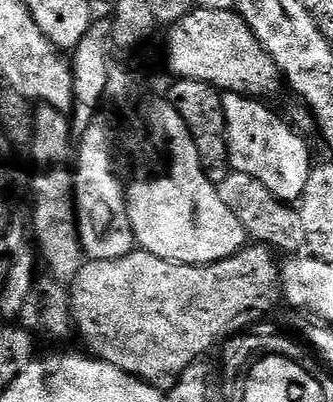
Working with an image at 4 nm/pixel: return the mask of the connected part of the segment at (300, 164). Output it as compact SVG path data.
M223 94L223 111L225 112L225 124L227 125L227 147L229 148L229 166L231 170L245 172L245 176L253 176L253 180L261 180L269 192L273 192L275 198L288 204L298 203L305 192L305 184L309 184L311 167L311 150L301 135L295 134L295 130L287 122L282 122L273 111L262 101L248 98L245 94Z

